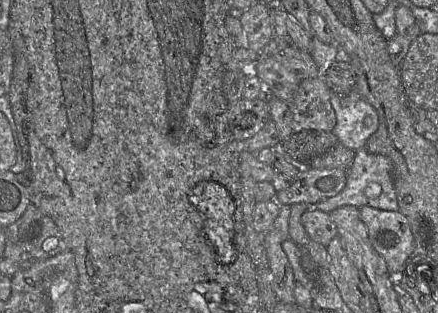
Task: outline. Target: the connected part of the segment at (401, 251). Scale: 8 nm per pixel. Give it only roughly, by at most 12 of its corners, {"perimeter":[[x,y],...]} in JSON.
{"perimeter":[[362,206],[372,247],[392,277],[407,269],[415,239],[398,211]]}

